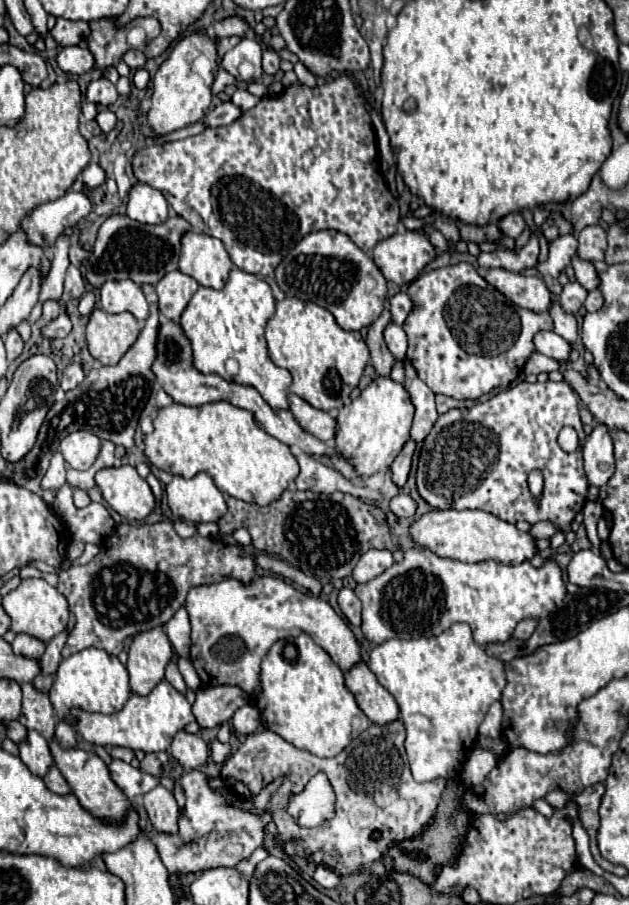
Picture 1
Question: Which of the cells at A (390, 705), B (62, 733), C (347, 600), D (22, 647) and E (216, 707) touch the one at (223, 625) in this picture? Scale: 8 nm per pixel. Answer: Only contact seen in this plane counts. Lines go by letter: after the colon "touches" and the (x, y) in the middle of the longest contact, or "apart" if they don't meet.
A: touches (352, 666)
B: apart
C: touches (347, 621)
D: apart
E: touches (228, 685)

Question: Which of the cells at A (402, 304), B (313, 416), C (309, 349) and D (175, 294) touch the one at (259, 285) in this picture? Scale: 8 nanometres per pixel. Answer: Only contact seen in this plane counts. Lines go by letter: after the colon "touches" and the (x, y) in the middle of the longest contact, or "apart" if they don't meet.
A: apart
B: touches (287, 400)
C: touches (269, 353)
D: touches (187, 303)

